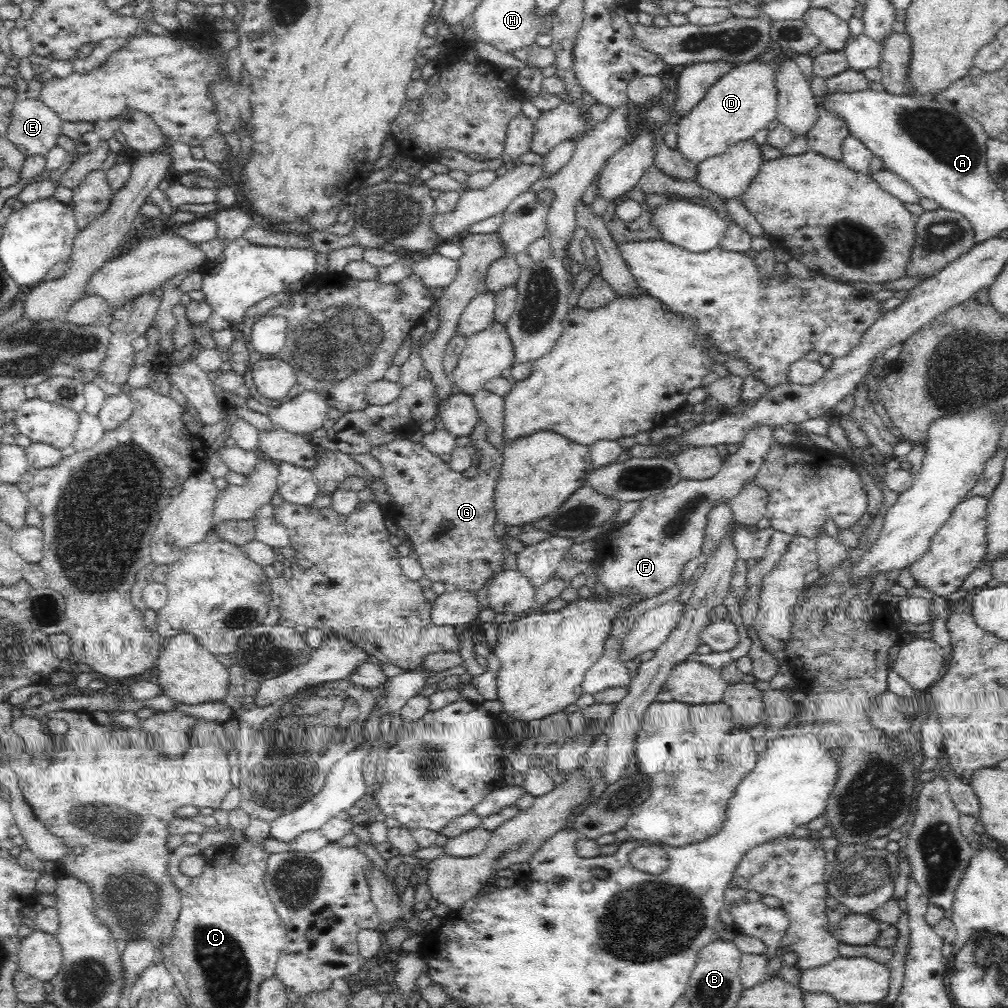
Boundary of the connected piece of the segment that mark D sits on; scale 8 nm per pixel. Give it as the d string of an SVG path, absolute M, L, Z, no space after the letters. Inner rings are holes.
M759 57L754 61L740 62L728 74L721 76L690 112L678 117L678 153L688 163L700 165L705 160L721 156L732 144L753 138L776 116L773 61L769 57Z

